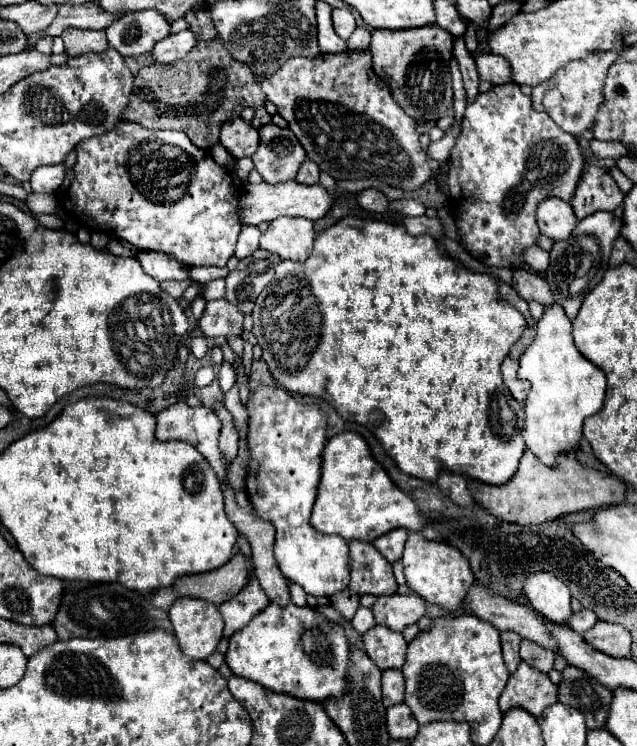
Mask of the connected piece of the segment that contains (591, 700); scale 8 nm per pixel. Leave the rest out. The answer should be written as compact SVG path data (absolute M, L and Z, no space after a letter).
M568 666L562 672L562 682L558 686L558 702L580 710L590 730L606 728L612 692L584 670Z

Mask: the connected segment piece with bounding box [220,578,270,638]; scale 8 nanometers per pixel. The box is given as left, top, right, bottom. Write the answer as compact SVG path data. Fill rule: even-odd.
M250 578L248 586L234 596L232 600L220 606L220 614L224 616L224 636L230 638L234 632L244 628L258 612L262 612L270 604L266 592L260 588L256 578Z

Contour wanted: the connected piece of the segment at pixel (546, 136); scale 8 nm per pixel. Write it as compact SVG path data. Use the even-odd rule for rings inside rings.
M518 84L494 86L490 92L480 94L476 102L466 106L462 130L450 152L448 188L452 204L456 204L458 218L454 220L462 246L474 258L494 268L522 268L526 264L524 250L534 246L540 236L536 224L538 204L550 196L570 202L584 170L586 156L576 138L564 132L548 114L536 112L530 106L530 98L520 92Z

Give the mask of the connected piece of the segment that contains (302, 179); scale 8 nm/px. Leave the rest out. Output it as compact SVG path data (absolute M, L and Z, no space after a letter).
M306 160L306 162L300 166L300 170L298 170L296 182L306 184L306 186L318 184L318 174L320 174L320 170L316 168L316 164L312 164L312 160Z

